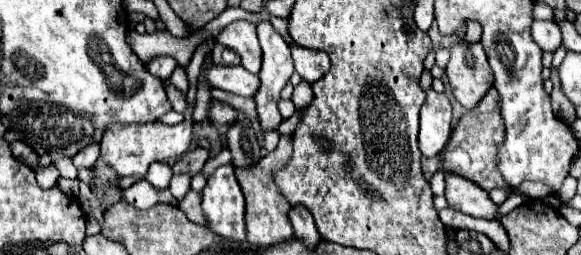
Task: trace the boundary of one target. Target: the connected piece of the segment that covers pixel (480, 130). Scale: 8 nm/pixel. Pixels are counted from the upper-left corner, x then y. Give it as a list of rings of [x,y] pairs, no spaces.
[[[494,87],[478,103],[474,113],[480,113],[480,119],[460,119],[460,123],[444,151],[444,169],[452,171],[456,175],[464,175],[466,179],[472,179],[476,185],[480,185],[482,189],[488,189],[488,191],[494,187],[512,191],[512,187],[508,187],[504,183],[504,179],[500,179],[500,171],[496,167],[496,151],[498,151],[500,143],[504,141],[504,119],[500,115],[500,95]]]

